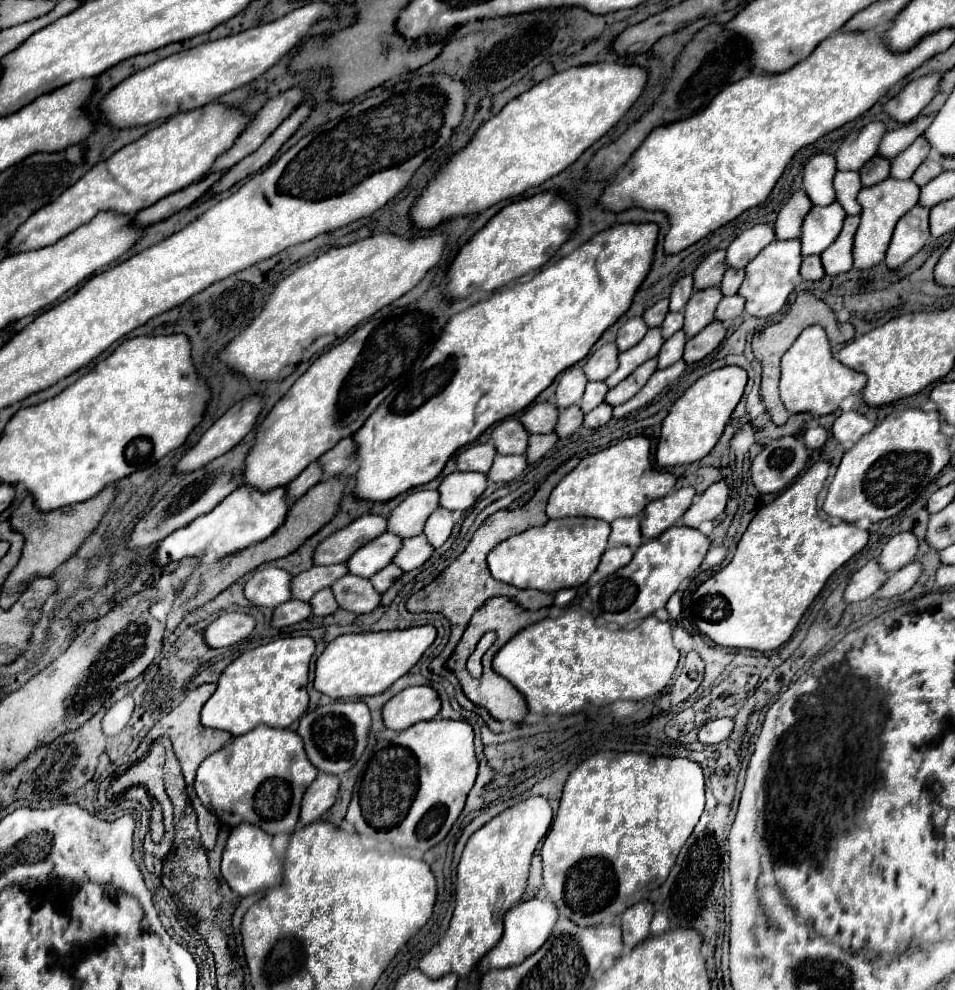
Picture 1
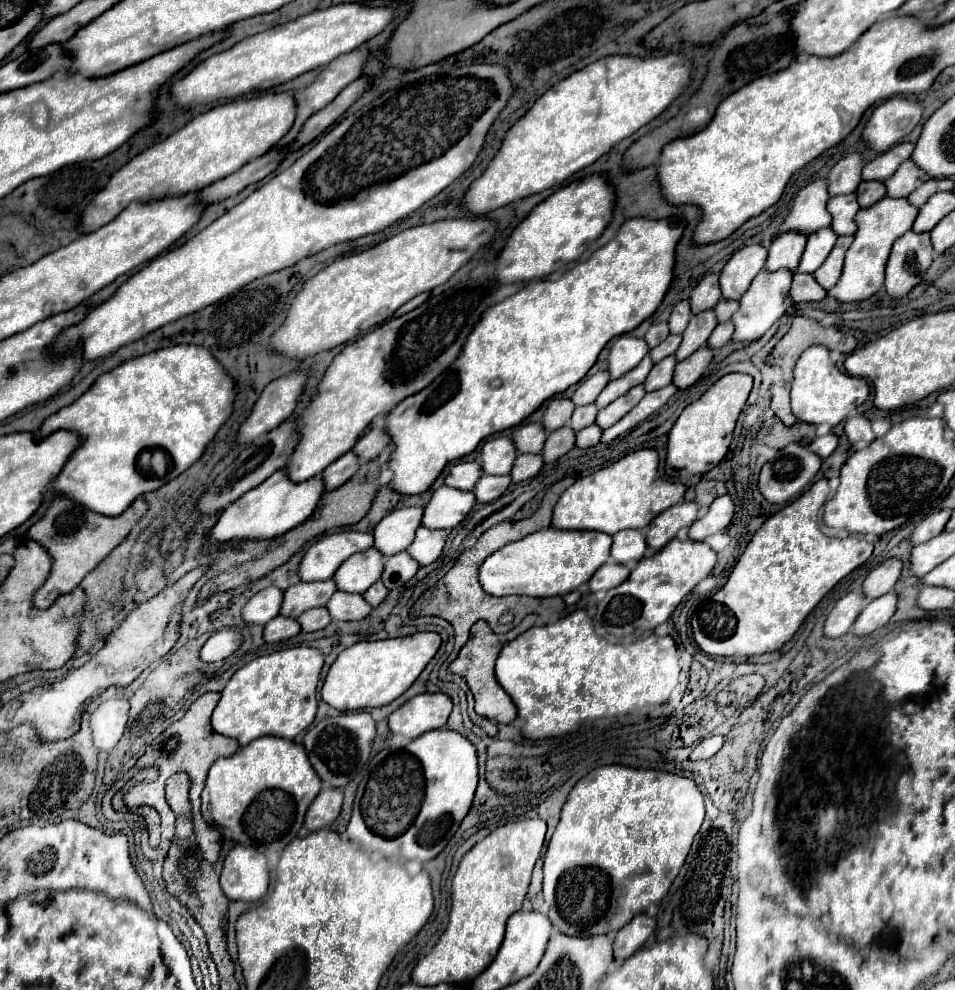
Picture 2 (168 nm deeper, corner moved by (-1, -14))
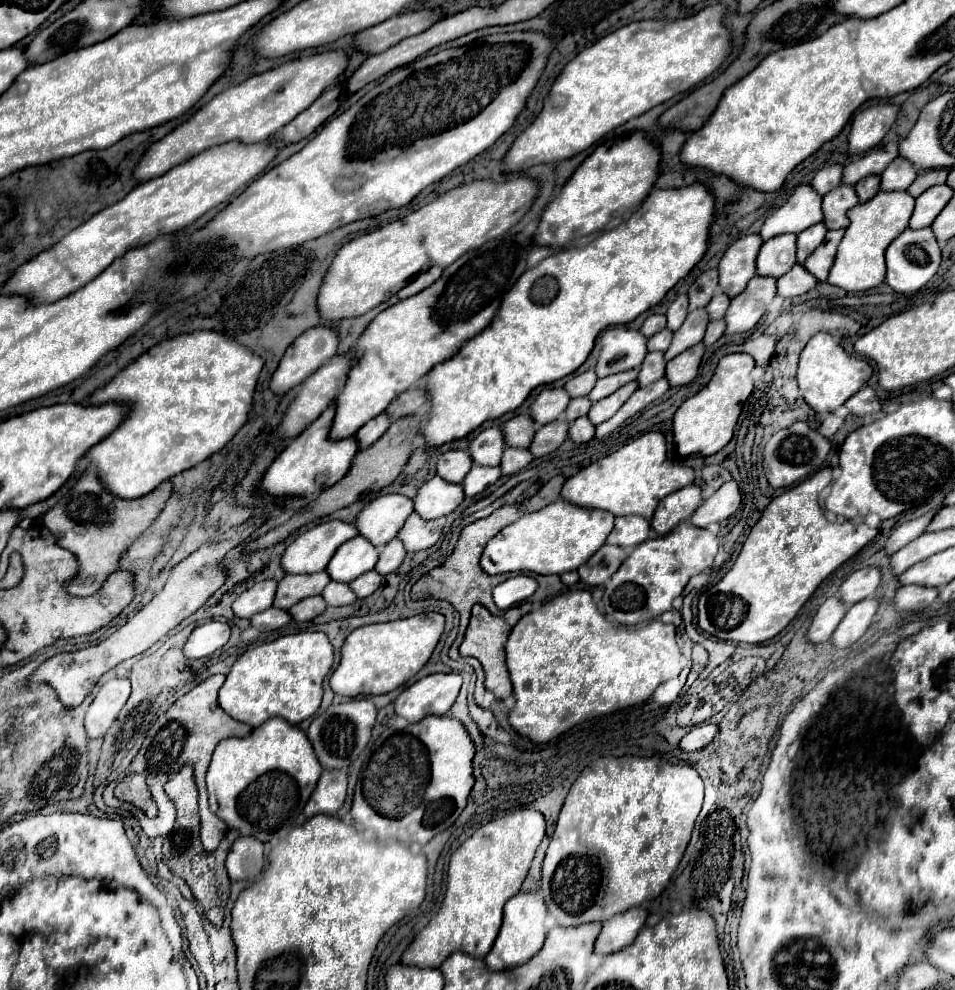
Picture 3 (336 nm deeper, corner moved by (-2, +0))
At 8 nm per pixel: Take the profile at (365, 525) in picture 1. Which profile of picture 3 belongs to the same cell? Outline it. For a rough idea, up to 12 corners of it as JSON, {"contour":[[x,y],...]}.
{"contour":[[329,521],[301,533],[283,553],[285,573],[323,571],[353,539],[351,523]]}

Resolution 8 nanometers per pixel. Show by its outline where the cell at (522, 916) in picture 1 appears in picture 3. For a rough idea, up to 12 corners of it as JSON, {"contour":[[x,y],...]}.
{"contour":[[535,893],[505,903],[485,963],[503,971],[545,941],[547,907]]}

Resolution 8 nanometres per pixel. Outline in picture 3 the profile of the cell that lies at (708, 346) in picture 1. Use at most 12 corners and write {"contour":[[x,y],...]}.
{"contour":[[703,343],[683,351],[667,363],[671,387],[687,385],[695,379]]}

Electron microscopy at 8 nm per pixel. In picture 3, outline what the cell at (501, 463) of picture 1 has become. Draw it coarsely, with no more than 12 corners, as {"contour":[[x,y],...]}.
{"contour":[[473,465],[461,483],[465,497],[489,489],[499,467]]}

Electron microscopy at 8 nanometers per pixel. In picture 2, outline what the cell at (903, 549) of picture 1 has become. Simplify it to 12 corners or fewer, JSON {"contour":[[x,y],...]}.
{"contour":[[902,559],[880,563],[862,583],[872,601],[894,589]]}

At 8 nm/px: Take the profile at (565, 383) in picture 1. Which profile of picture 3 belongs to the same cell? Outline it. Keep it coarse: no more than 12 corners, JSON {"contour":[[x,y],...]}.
{"contour":[[543,389],[529,407],[535,427],[559,419],[571,397]]}

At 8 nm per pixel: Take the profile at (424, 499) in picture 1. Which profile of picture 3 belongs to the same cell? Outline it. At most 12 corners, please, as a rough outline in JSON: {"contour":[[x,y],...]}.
{"contour":[[381,495],[355,519],[375,547],[391,541],[413,513],[405,495]]}

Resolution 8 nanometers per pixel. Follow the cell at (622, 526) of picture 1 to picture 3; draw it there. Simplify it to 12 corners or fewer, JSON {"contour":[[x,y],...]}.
{"contour":[[617,517],[607,543],[637,547],[649,537],[649,521]]}

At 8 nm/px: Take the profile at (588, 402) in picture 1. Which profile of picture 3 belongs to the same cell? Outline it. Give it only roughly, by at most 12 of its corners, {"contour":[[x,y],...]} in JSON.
{"contour":[[587,397],[571,399],[565,409],[565,419],[587,415],[591,401]]}

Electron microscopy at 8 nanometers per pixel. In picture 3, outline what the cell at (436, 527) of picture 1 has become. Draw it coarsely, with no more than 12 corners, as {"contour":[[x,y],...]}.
{"contour":[[411,513],[397,537],[421,551],[441,537],[439,521]]}

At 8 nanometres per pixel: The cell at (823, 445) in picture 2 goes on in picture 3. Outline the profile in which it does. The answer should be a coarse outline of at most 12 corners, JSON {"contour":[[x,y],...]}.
{"contour":[[835,413],[827,415],[819,427],[819,433],[831,437],[837,433],[843,419]]}

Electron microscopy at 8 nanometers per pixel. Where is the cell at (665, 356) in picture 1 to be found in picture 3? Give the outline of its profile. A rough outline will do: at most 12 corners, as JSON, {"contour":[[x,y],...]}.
{"contour":[[659,351],[647,353],[641,363],[639,387],[665,377],[665,359]]}

